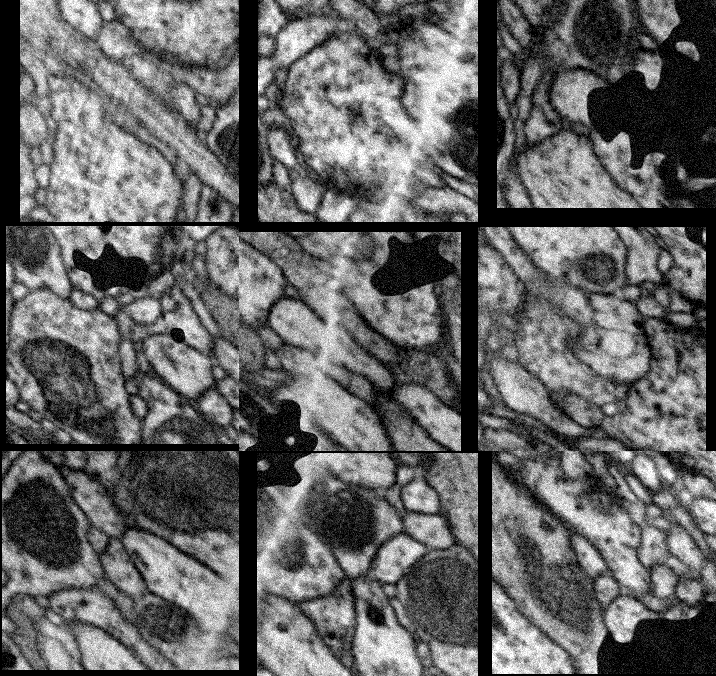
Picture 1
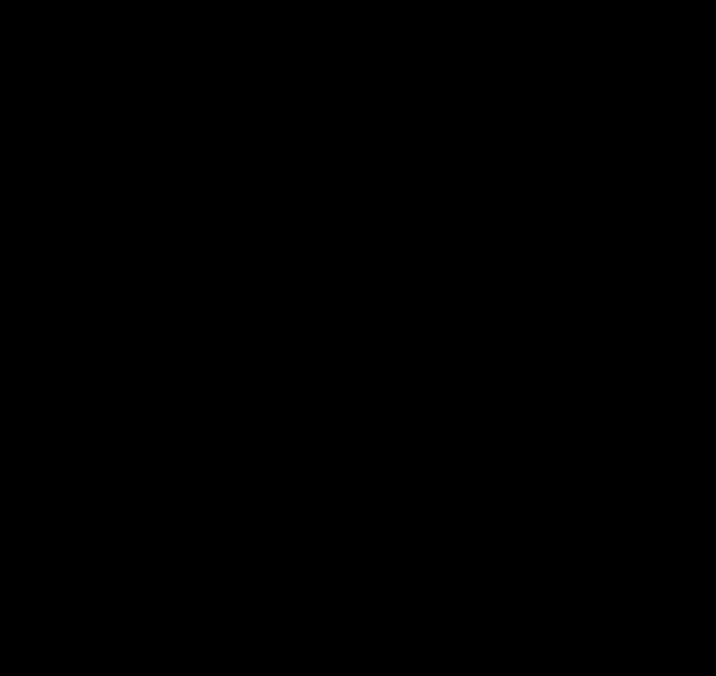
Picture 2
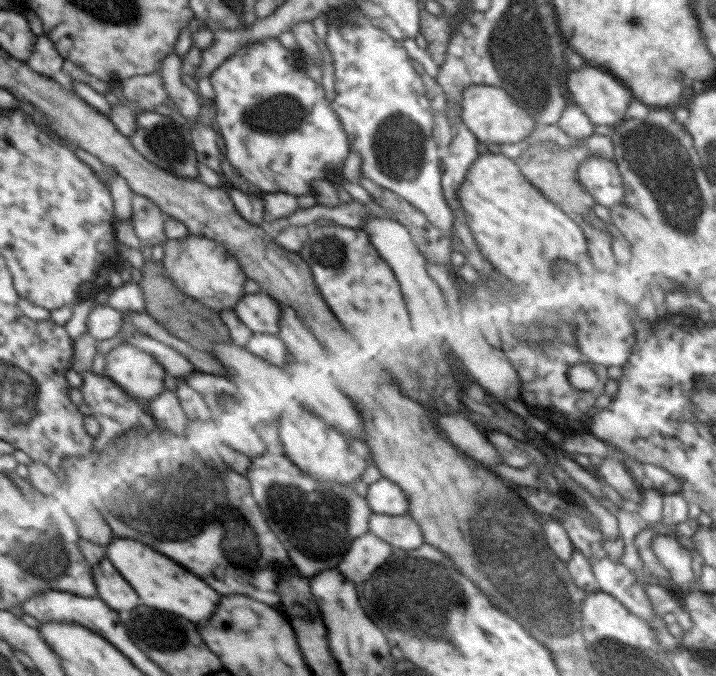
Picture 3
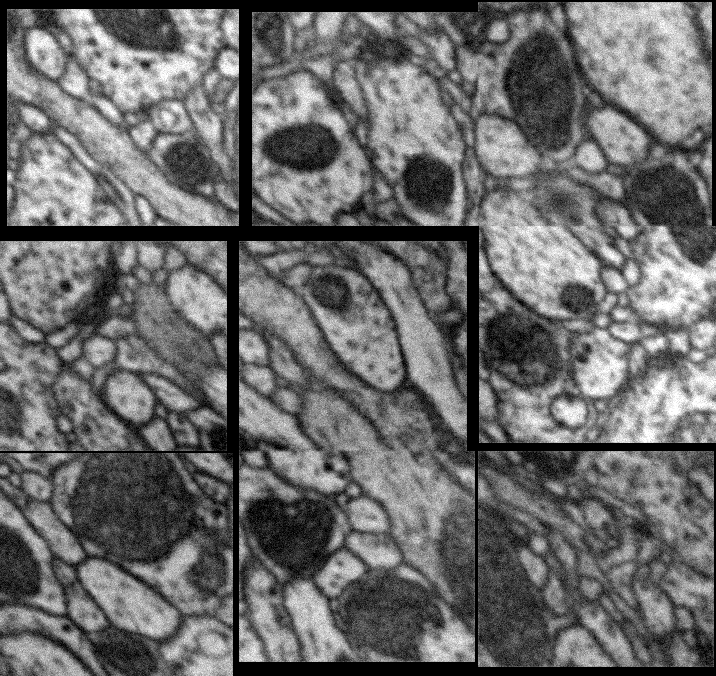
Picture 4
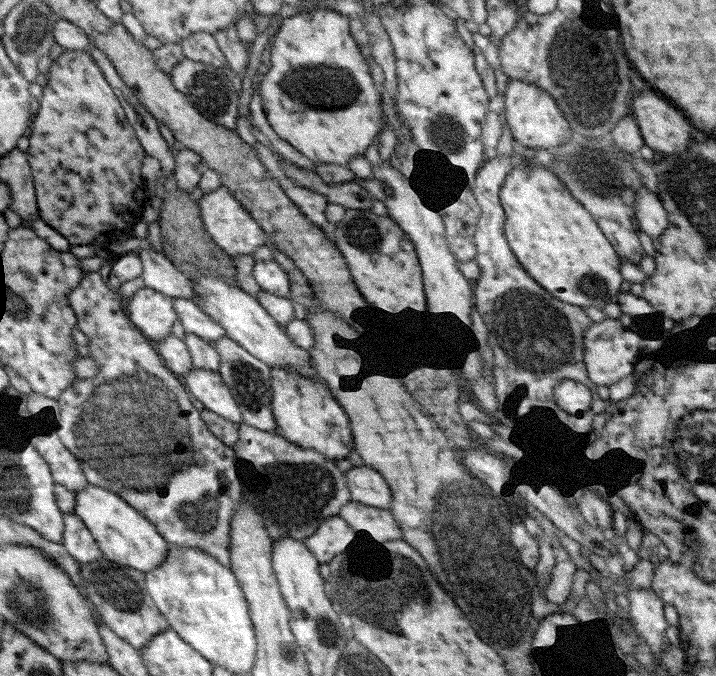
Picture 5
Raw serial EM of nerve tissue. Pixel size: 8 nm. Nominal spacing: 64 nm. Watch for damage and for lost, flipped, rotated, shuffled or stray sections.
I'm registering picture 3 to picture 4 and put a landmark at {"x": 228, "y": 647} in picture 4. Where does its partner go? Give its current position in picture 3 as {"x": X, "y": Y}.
{"x": 260, "y": 621}

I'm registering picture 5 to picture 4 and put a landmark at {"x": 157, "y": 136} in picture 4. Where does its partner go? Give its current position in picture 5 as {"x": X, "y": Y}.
{"x": 187, "y": 64}

